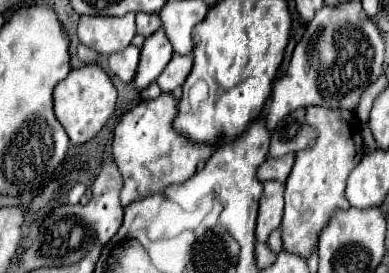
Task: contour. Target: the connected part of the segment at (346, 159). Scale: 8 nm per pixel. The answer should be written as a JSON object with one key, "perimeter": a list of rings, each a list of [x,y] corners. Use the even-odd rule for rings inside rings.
{"perimeter":[[[310,107],[308,123],[318,129],[318,139],[312,147],[296,153],[296,163],[286,181],[286,209],[282,219],[282,241],[288,253],[310,257],[318,245],[318,235],[328,219],[338,209],[348,209],[350,203],[344,195],[350,171],[364,157],[360,121],[350,111],[330,111],[326,107]],[[358,129],[358,131],[356,131]]]}

